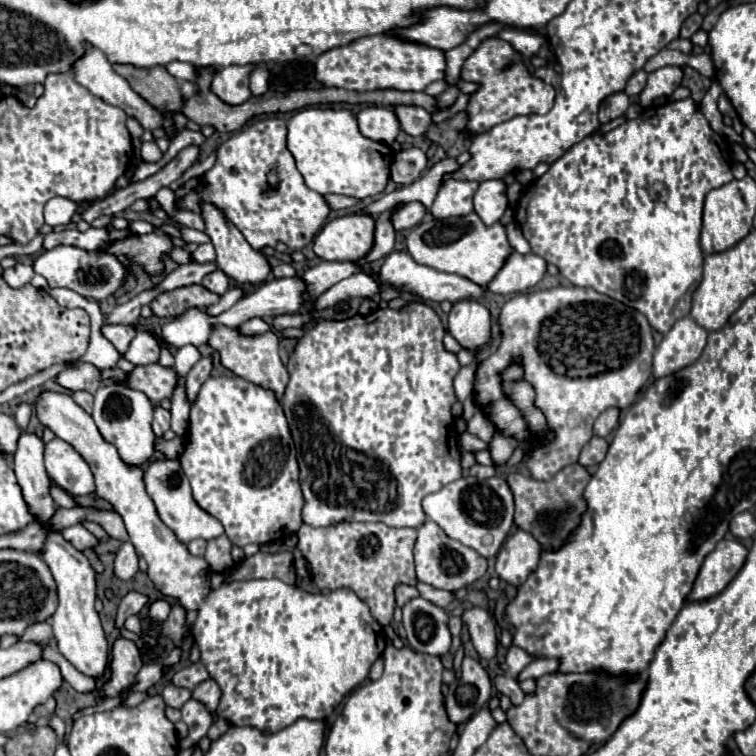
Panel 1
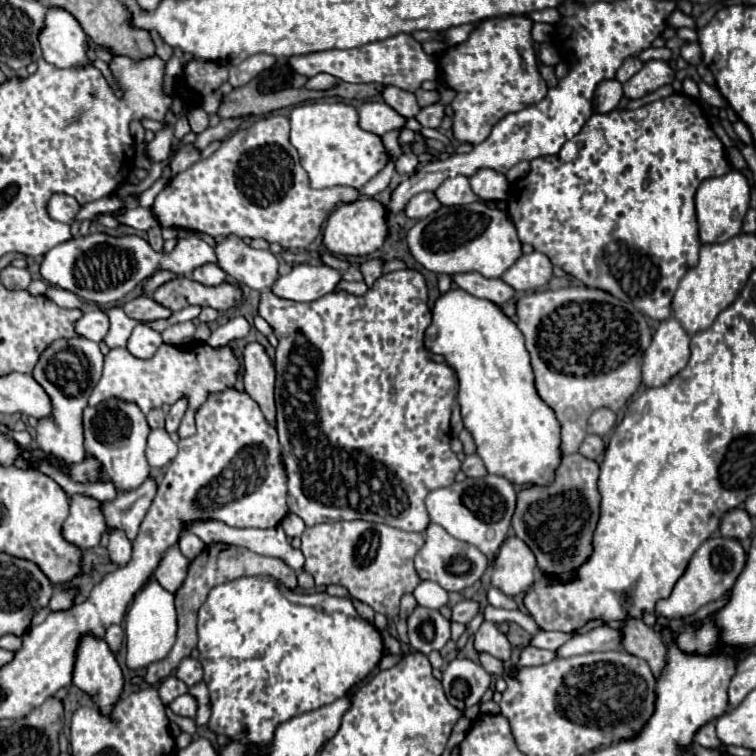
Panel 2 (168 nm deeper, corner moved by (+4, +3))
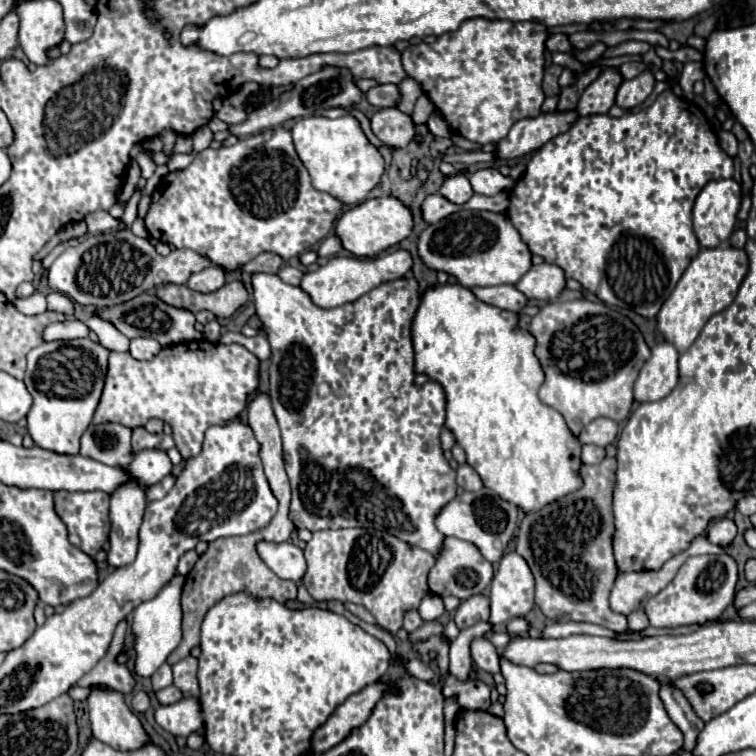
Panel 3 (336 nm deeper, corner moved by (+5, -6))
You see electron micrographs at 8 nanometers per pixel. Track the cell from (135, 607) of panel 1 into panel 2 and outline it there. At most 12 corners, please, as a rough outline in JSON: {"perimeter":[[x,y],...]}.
{"perimeter":[[119,625],[107,629],[105,641],[113,653],[119,651],[123,629]]}

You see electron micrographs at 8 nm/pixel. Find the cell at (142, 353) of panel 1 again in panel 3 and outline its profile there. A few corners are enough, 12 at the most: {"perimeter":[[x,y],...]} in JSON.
{"perimeter":[[134,338],[130,354],[152,360],[162,346],[154,338]]}

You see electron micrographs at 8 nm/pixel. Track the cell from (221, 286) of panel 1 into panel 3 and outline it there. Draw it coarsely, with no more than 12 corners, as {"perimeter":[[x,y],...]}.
{"perimeter":[[220,268],[192,274],[186,286],[196,292],[216,292],[226,284]]}

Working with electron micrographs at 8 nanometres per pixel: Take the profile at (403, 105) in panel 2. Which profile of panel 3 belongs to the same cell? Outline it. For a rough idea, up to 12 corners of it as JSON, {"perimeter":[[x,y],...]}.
{"perimeter":[[384,84],[368,90],[366,98],[376,108],[398,104],[398,86]]}

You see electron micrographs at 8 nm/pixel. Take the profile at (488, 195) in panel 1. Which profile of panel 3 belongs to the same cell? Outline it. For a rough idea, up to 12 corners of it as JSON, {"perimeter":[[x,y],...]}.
{"perimeter":[[496,168],[470,174],[474,192],[494,196],[514,180],[502,176]]}

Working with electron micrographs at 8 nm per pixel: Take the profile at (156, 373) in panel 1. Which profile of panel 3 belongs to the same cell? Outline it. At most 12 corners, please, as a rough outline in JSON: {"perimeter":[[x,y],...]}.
{"perimeter":[[240,344],[110,352],[94,424],[160,418],[182,458],[258,388]]}

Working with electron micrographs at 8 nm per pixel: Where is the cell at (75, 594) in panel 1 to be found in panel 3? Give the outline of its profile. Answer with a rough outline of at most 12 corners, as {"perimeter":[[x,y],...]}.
{"perimeter":[[108,686],[88,696],[94,738],[116,750],[148,742],[124,694]]}

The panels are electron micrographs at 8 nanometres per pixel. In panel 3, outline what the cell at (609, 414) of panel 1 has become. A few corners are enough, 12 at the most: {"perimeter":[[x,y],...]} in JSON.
{"perimeter":[[596,418],[584,426],[580,444],[608,446],[616,440],[618,424]]}

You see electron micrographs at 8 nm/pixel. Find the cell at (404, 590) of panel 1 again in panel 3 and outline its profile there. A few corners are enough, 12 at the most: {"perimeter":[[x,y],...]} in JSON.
{"perimeter":[[408,610],[404,616],[404,630],[412,632],[422,626],[418,610]]}

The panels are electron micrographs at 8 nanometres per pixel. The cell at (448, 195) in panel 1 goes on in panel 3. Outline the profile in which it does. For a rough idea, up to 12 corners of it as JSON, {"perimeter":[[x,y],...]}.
{"perimeter":[[466,176],[446,178],[440,194],[452,204],[466,204],[472,186]]}

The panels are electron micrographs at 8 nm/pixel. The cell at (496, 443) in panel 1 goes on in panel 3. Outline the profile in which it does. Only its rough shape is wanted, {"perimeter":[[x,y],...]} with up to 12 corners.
{"perimeter":[[426,290],[416,372],[486,488],[524,512],[582,486],[518,314]]}

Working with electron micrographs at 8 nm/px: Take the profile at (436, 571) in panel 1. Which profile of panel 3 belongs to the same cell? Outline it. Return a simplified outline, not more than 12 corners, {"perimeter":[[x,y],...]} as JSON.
{"perimeter":[[444,538],[428,574],[434,594],[466,600],[492,580],[476,546]]}

